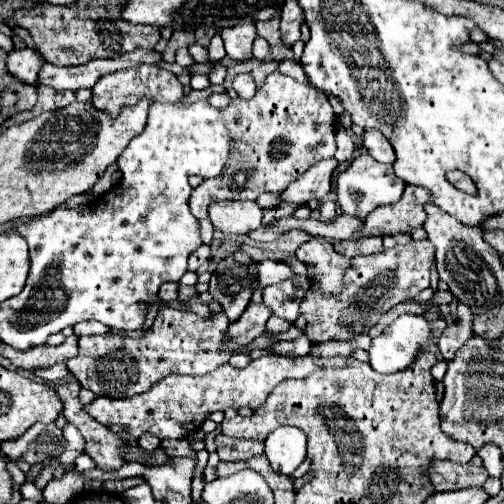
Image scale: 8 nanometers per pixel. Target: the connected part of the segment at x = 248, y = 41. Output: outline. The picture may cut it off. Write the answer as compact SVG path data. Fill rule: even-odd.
M238 24L232 28L224 28L222 40L226 46L226 54L236 62L246 62L252 58L252 42L258 38L254 24Z

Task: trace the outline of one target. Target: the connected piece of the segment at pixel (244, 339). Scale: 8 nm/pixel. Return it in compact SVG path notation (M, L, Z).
M250 304L236 322L230 322L224 350L236 350L238 346L250 344L256 336L264 334L270 314L272 312L264 304Z

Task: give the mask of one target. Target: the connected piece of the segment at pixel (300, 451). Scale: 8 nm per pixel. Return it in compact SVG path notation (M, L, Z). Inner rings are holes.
M280 426L266 438L266 458L274 472L292 476L292 472L306 460L304 432L294 426Z

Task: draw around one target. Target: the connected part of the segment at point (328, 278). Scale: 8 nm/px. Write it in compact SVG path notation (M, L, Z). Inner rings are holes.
M316 236L304 242L296 250L296 258L310 268L312 284L320 284L324 292L332 294L338 294L342 290L342 278L350 258L338 254L328 240Z

